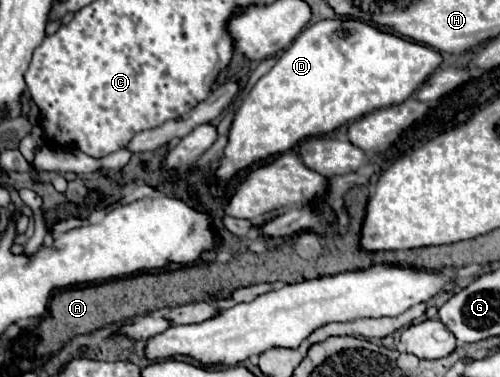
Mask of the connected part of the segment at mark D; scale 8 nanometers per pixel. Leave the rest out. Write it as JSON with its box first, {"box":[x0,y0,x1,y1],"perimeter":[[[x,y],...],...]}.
{"box":[211,18,439,196],"perimeter":[[[353,18],[321,20],[307,26],[237,110],[229,144],[219,160],[217,186],[211,186],[211,192],[223,196],[227,182],[257,160],[287,152],[305,138],[329,134],[375,108],[401,104],[439,64],[437,50]]]}

